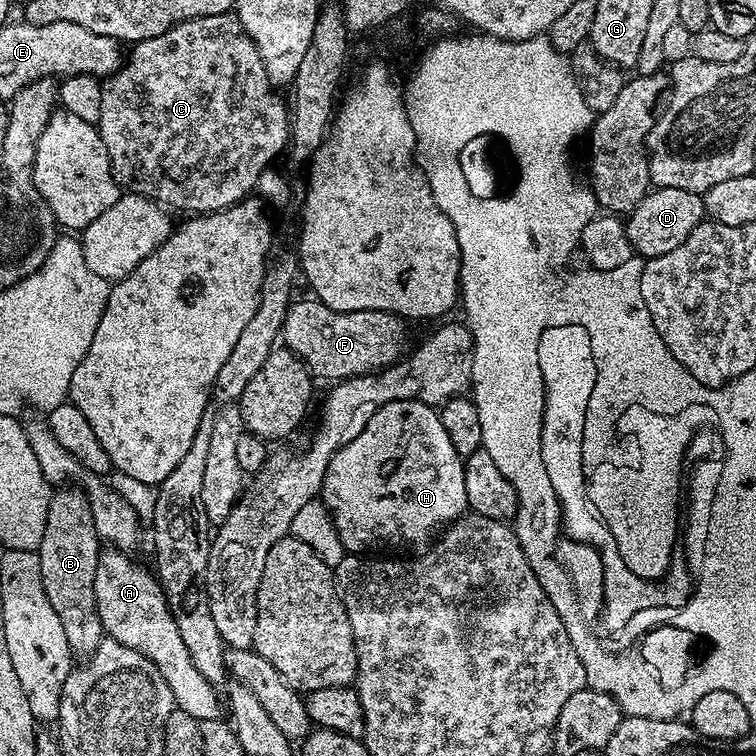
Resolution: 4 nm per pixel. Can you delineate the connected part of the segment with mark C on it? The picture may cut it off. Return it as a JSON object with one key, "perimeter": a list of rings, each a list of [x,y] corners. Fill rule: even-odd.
{"perimeter":[[[223,12],[213,16],[196,16],[193,20],[183,20],[174,25],[166,34],[158,34],[149,40],[141,40],[131,45],[132,54],[123,61],[120,71],[112,73],[103,81],[102,118],[99,122],[100,137],[106,146],[106,154],[112,163],[112,173],[115,174],[121,189],[131,195],[144,196],[153,200],[165,209],[177,208],[184,214],[207,214],[222,212],[239,204],[257,187],[259,176],[276,163],[276,155],[283,153],[290,143],[290,108],[279,96],[272,80],[268,77],[266,66],[258,54],[252,39],[249,38],[242,22],[232,12]]]}

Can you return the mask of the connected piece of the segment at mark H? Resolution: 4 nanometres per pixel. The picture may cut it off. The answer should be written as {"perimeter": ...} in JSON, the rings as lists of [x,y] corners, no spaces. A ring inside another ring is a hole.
{"perimeter":[[[393,402],[378,409],[374,418],[366,422],[366,430],[332,455],[326,470],[322,499],[332,513],[345,549],[352,554],[372,550],[375,544],[388,544],[391,540],[427,545],[453,520],[469,511],[464,461],[458,450],[454,450],[454,442],[450,442],[446,426],[442,426],[439,411],[431,404],[415,402]]]}

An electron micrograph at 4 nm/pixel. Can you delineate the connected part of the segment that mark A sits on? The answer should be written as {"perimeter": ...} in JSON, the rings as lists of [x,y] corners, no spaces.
{"perimeter":[[[104,550],[100,553],[94,578],[94,598],[98,606],[98,618],[107,637],[130,646],[132,650],[138,650],[140,654],[146,654],[146,658],[158,666],[158,674],[166,678],[179,711],[190,714],[190,718],[198,721],[221,719],[221,697],[220,700],[216,697],[217,689],[206,682],[198,666],[194,666],[194,658],[190,658],[190,650],[186,650],[186,642],[182,642],[178,622],[174,622],[170,614],[160,581],[149,569],[147,572],[128,556],[131,555],[124,550]]]}

